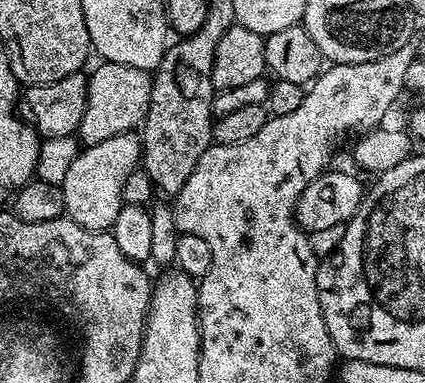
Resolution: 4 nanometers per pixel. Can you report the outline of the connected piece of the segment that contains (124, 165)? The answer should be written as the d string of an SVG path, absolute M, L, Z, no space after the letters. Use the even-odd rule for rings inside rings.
M134 133L108 137L108 141L100 141L100 145L82 147L72 165L68 165L68 173L64 173L64 181L60 185L68 218L76 221L76 225L84 225L84 229L110 231L116 221L116 213L120 213L122 208L124 181L128 181L128 173L139 170L141 158L142 145L139 136Z

